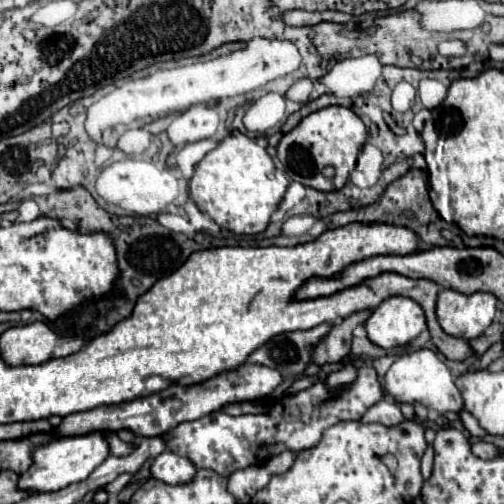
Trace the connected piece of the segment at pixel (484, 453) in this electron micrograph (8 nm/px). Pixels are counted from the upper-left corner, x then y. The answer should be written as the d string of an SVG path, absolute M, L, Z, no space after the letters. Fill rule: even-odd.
M479 441L479 443L473 443L471 445L471 451L473 455L481 457L481 459L491 459L497 455L497 447L493 443L487 443L487 441Z

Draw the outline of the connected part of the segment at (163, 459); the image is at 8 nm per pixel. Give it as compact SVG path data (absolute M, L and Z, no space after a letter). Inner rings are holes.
M163 451L151 463L151 475L169 485L183 485L195 477L195 465L173 451Z

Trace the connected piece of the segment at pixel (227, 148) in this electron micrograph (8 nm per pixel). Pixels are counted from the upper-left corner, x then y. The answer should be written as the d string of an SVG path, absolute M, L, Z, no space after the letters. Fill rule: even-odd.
M233 131L195 167L189 193L197 207L219 227L239 235L255 235L267 229L287 185L287 175L275 165L269 153L241 131Z

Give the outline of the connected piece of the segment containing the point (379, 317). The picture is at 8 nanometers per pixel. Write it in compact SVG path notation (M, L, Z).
M389 297L377 309L373 309L373 315L367 319L365 329L375 345L391 349L407 345L419 337L427 325L419 303L409 297Z

